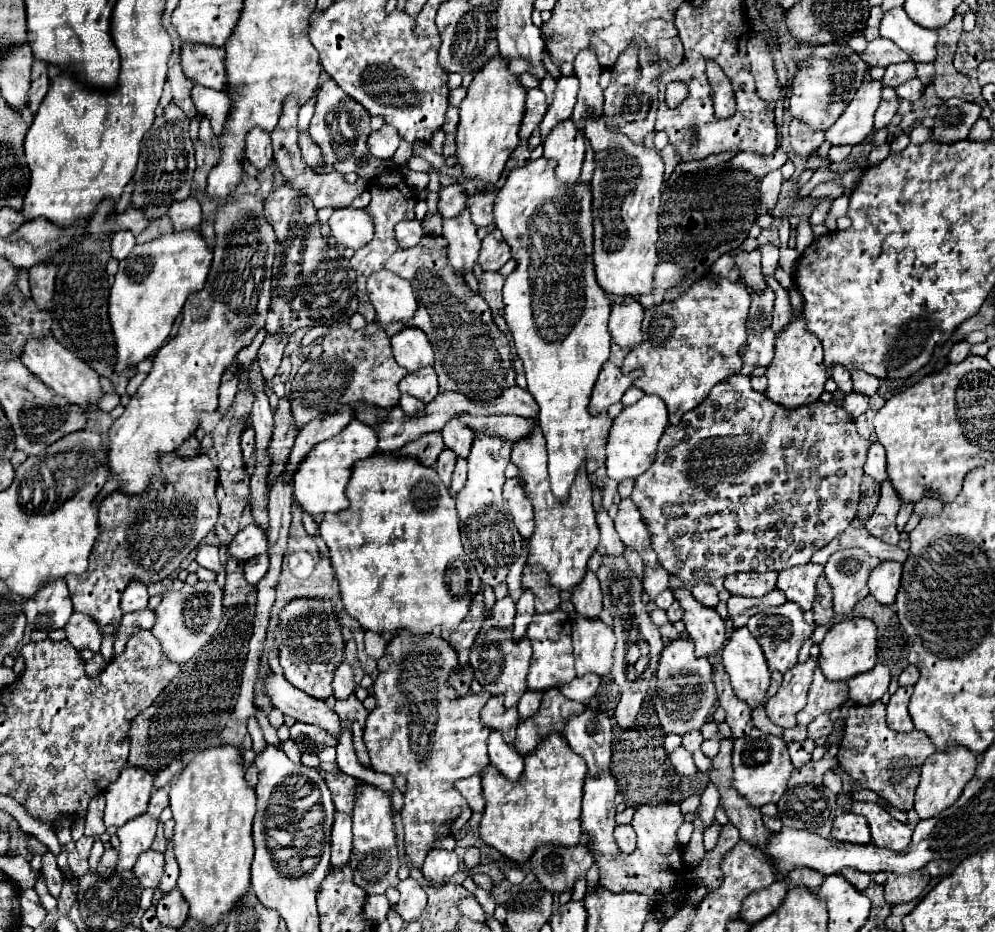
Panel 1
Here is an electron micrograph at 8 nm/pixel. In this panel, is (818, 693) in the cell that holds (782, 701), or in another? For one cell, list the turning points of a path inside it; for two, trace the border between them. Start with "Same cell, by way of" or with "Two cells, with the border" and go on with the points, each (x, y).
Two cells, with the border (798, 725), (796, 721), (797, 712), (800, 712), (806, 706), (812, 677), (816, 667), (818, 667)

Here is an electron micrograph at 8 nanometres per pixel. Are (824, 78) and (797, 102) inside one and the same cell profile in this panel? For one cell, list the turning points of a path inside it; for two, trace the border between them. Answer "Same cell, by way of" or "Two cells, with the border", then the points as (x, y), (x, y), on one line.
Same cell, by way of (809, 96)

